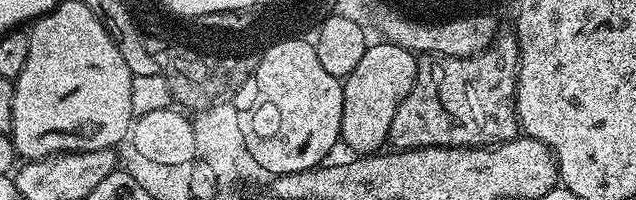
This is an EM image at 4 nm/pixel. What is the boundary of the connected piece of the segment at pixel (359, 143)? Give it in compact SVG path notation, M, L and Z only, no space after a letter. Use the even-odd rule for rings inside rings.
M395 43L369 44L364 57L360 57L360 62L356 64L356 69L352 69L352 73L346 76L342 84L342 134L340 139L359 156L381 152L385 148L382 146L387 146L392 117L396 117L396 109L404 101L404 97L408 97L408 93L416 81L414 54L415 52Z

